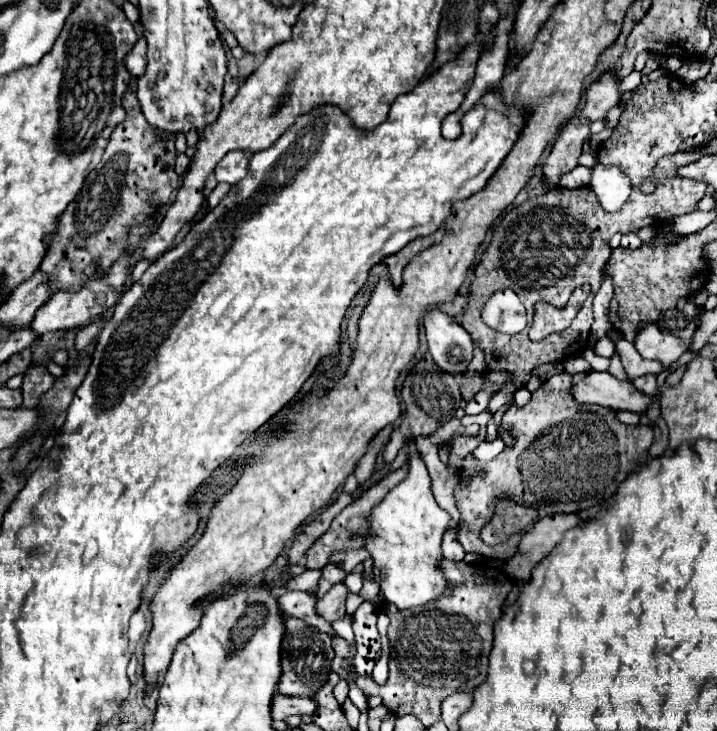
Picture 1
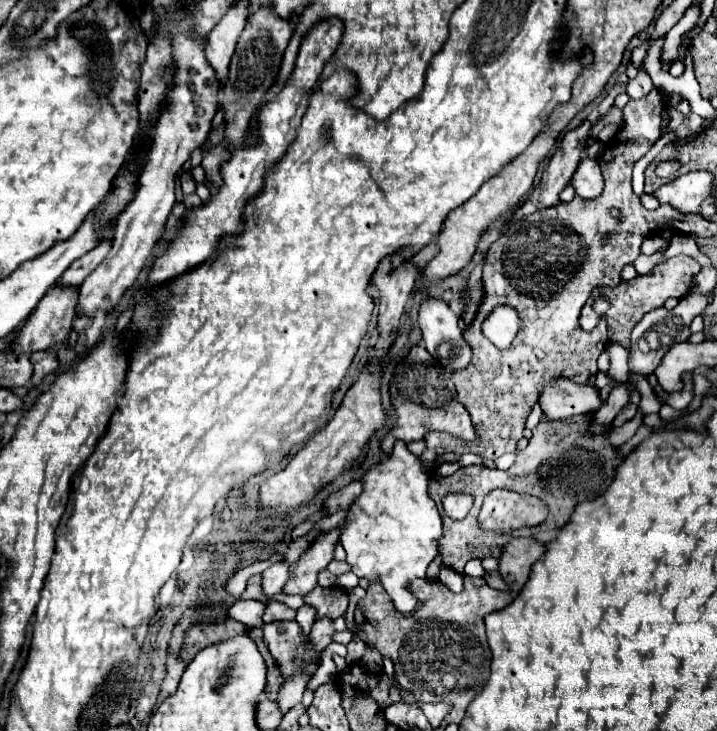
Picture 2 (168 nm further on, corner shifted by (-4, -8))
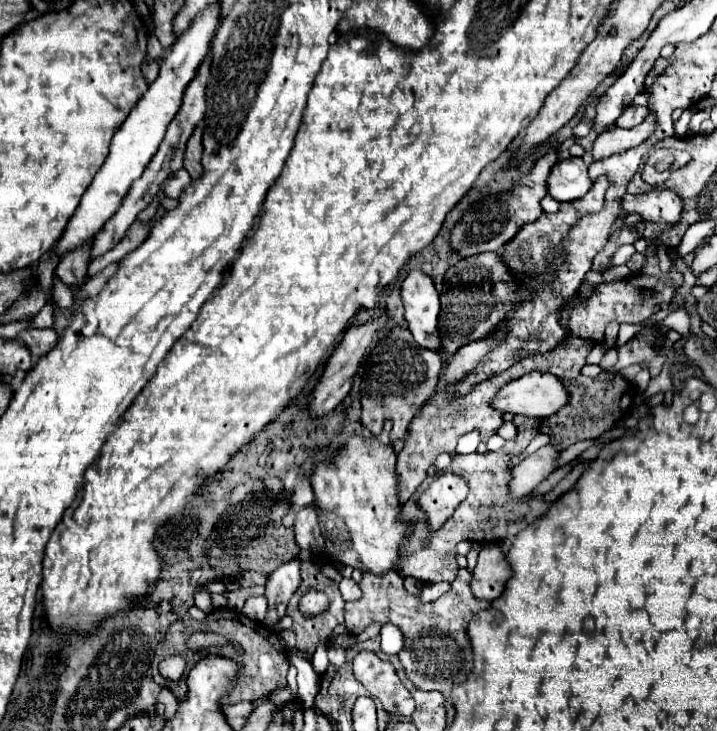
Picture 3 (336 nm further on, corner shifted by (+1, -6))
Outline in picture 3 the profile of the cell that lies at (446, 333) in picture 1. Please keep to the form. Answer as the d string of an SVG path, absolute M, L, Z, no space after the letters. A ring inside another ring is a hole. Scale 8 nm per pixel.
M411 270L401 286L401 300L405 306L405 320L415 342L423 348L441 352L439 336L439 292L433 280L421 270Z

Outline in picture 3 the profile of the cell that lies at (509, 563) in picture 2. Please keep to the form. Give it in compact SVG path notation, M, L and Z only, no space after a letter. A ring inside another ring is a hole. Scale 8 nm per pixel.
M497 544L485 546L479 552L477 568L473 570L473 580L471 580L473 594L477 598L491 602L501 596L501 592L505 590L505 584L511 576L513 576L511 564L507 562L501 548Z

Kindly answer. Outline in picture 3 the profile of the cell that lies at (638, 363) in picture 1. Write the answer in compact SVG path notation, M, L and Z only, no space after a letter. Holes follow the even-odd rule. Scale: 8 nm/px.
M547 444L539 448L535 454L527 456L523 462L519 462L513 468L513 480L511 480L511 494L513 498L527 496L539 486L545 478L549 478L555 472L555 464L559 462L561 452L555 448L555 444Z

